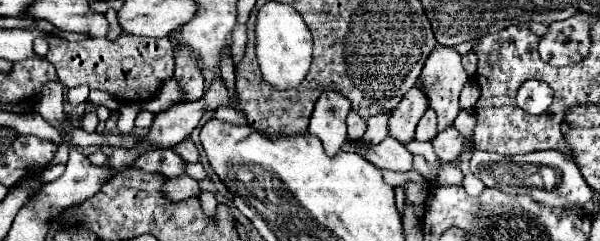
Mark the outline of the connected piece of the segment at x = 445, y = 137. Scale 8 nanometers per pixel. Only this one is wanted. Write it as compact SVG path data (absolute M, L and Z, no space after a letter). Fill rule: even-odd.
M449 126L435 136L433 148L435 148L435 154L439 156L439 160L453 162L465 148L473 150L473 140L463 136L455 126Z

